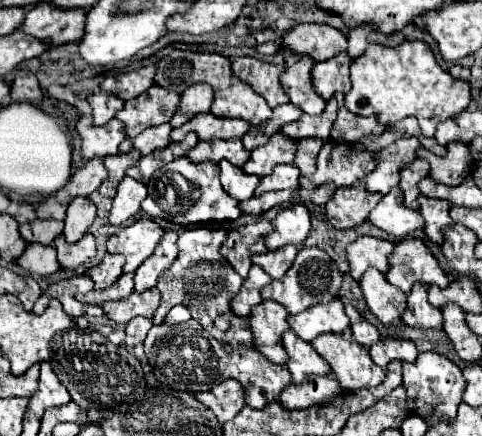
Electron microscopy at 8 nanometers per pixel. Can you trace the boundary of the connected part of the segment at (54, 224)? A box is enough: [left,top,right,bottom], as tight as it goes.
[19,219,63,245]

